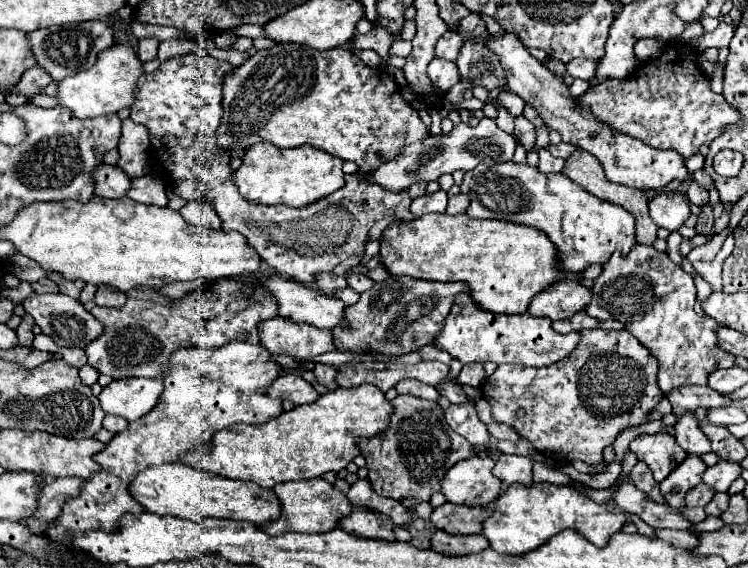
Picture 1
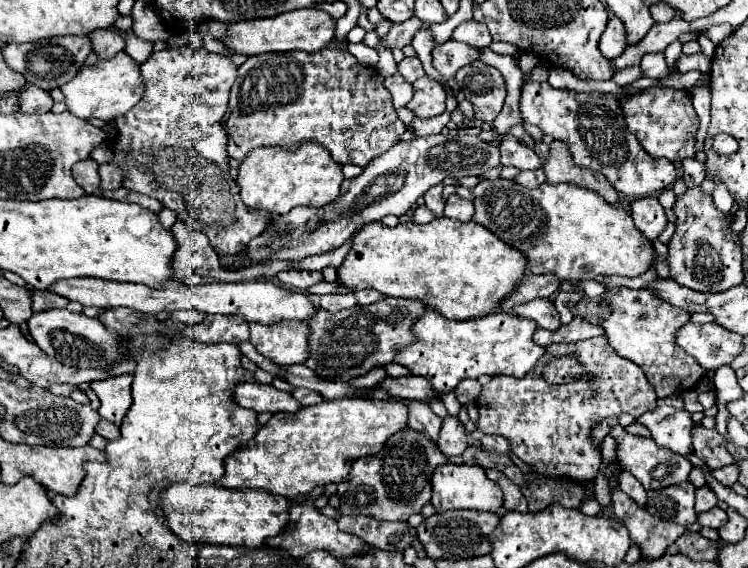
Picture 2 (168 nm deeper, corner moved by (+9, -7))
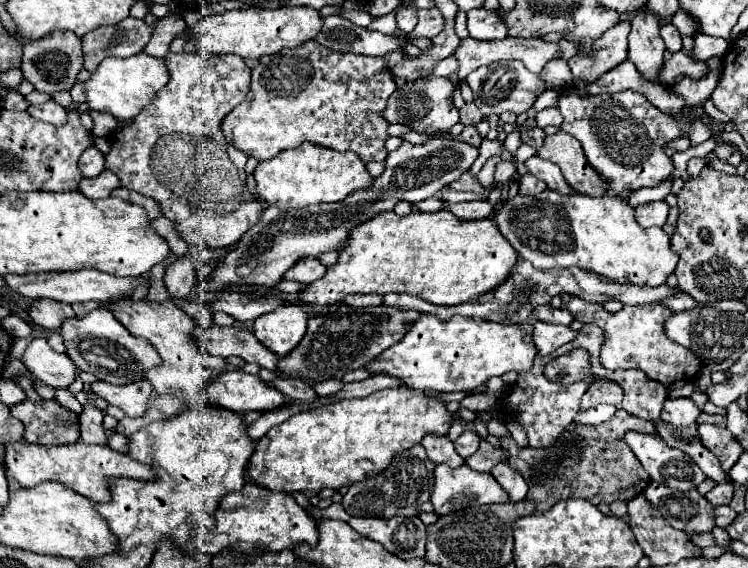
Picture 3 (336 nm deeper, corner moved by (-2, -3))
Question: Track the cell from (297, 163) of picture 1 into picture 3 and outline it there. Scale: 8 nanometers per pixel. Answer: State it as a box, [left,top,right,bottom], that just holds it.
[255,143,371,207]

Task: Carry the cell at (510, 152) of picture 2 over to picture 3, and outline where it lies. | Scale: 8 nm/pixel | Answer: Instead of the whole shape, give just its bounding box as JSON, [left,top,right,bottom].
[525,155,573,193]

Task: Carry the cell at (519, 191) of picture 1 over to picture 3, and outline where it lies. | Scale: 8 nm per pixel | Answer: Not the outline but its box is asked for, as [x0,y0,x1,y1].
[495,189,679,287]

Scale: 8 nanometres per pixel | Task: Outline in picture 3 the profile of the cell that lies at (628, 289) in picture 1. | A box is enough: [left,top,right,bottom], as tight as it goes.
[563,293,701,387]

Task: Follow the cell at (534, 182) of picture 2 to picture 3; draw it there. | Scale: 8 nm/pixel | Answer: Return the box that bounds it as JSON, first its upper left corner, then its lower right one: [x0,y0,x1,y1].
[519,173,547,195]

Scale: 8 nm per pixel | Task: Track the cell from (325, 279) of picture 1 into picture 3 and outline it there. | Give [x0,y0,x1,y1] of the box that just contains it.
[285,259,327,285]

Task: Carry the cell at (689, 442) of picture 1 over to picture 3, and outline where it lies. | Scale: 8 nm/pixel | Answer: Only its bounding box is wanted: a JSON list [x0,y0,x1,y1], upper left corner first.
[661,397,701,427]

